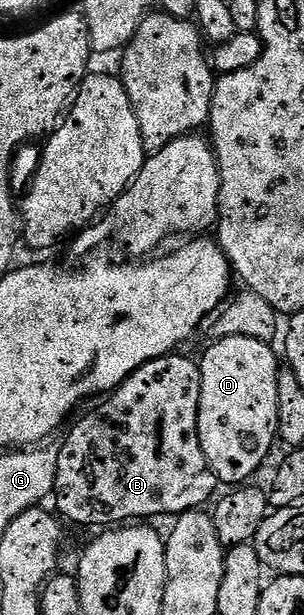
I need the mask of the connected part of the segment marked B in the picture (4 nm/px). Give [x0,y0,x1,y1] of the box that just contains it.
[53,353,217,529]

